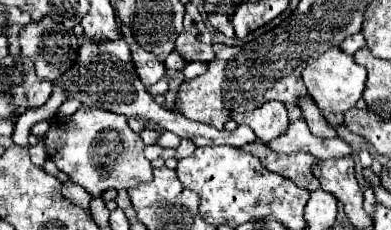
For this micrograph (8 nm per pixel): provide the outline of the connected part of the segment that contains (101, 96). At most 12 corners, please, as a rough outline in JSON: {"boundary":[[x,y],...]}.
{"boundary":[[84,36],[54,84],[88,108],[152,120],[196,146],[244,146],[234,132],[158,106],[120,40]]}

